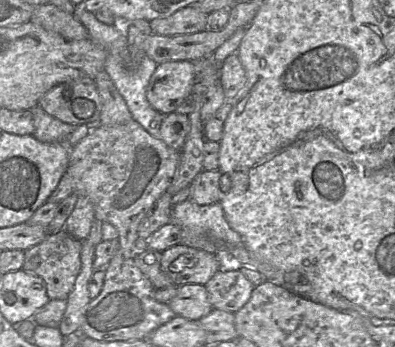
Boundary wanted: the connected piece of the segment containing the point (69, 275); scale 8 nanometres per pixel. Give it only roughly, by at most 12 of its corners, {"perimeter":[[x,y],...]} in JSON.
{"perimeter":[[65,229],[25,251],[22,270],[67,300],[81,241]]}

